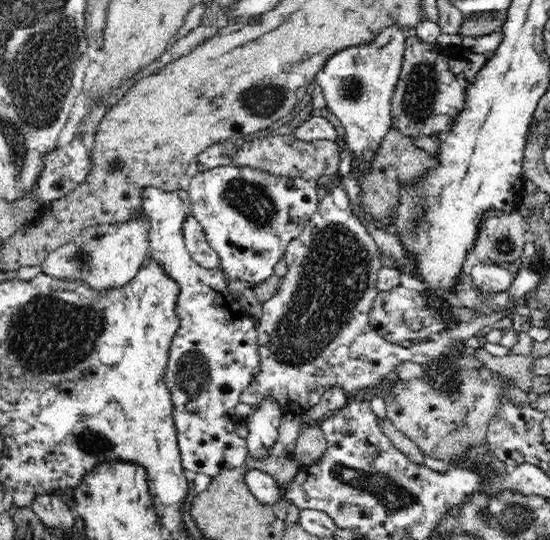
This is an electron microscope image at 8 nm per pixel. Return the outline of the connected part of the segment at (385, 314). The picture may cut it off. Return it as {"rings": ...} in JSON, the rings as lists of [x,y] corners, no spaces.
{"rings":[[[400,284],[391,290],[377,292],[377,296],[373,298],[368,319],[379,336],[398,344],[403,340],[412,342],[428,340],[441,331],[441,321],[429,315],[429,311],[425,309],[423,295],[415,289],[405,288]]]}

